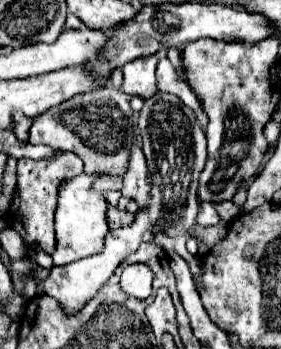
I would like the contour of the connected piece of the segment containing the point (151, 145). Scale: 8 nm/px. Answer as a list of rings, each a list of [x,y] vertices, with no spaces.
[[[158,91],[150,100],[144,100],[138,118],[138,132],[142,138],[142,152],[146,156],[148,170],[152,174],[150,208],[146,208],[146,212],[138,210],[132,226],[108,232],[100,256],[88,256],[86,260],[52,268],[50,276],[44,280],[44,288],[48,296],[58,300],[64,314],[76,314],[114,274],[116,266],[126,256],[136,252],[142,242],[154,242],[164,250],[176,250],[184,258],[190,258],[186,240],[190,238],[188,230],[196,222],[199,212],[199,176],[208,157],[205,132],[200,124],[188,122],[190,116],[190,108],[186,108],[174,94]]]

